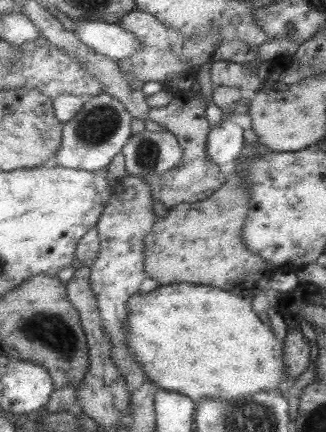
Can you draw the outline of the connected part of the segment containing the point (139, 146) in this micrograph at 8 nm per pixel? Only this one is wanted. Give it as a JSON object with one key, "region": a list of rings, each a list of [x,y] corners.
{"region":[[[140,132],[121,149],[125,172],[132,176],[162,175],[174,168],[183,152],[176,138],[168,132]]]}

